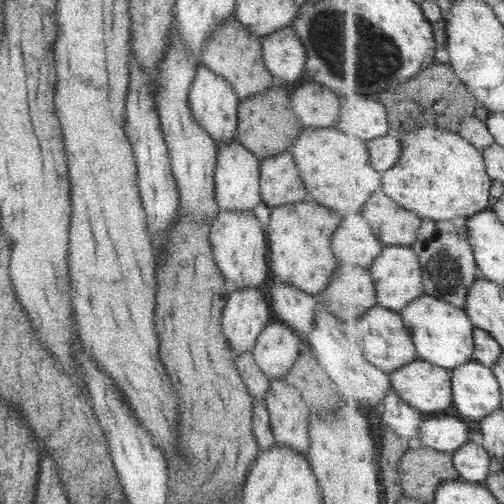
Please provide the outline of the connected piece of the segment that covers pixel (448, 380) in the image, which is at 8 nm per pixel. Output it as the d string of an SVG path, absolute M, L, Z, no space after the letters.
M418 359L403 368L397 369L390 374L392 388L397 394L413 406L427 415L427 412L435 412L434 415L442 415L443 410L447 410L451 404L454 404L452 391L452 372L437 364L431 364L429 361Z

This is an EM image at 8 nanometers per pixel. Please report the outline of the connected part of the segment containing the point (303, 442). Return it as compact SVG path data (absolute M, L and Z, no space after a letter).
M275 376L268 377L269 390L263 396L275 445L306 455L309 448L310 410L299 392Z

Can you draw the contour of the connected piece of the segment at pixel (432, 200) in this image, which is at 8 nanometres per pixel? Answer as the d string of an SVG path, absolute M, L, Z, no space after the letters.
M423 125L419 128L406 129L407 132L399 131L403 153L399 162L382 173L381 189L387 196L396 200L403 208L409 209L422 219L429 220L464 220L471 218L491 208L493 177L489 176L484 160L484 154L476 145L465 140L459 132L447 132L445 129L435 128L432 125Z

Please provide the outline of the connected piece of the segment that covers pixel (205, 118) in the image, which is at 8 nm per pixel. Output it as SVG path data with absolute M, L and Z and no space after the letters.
M199 64L196 66L194 80L188 88L187 104L189 104L191 116L205 130L205 134L216 144L227 144L229 140L234 140L239 99L229 84L213 74L206 66Z

